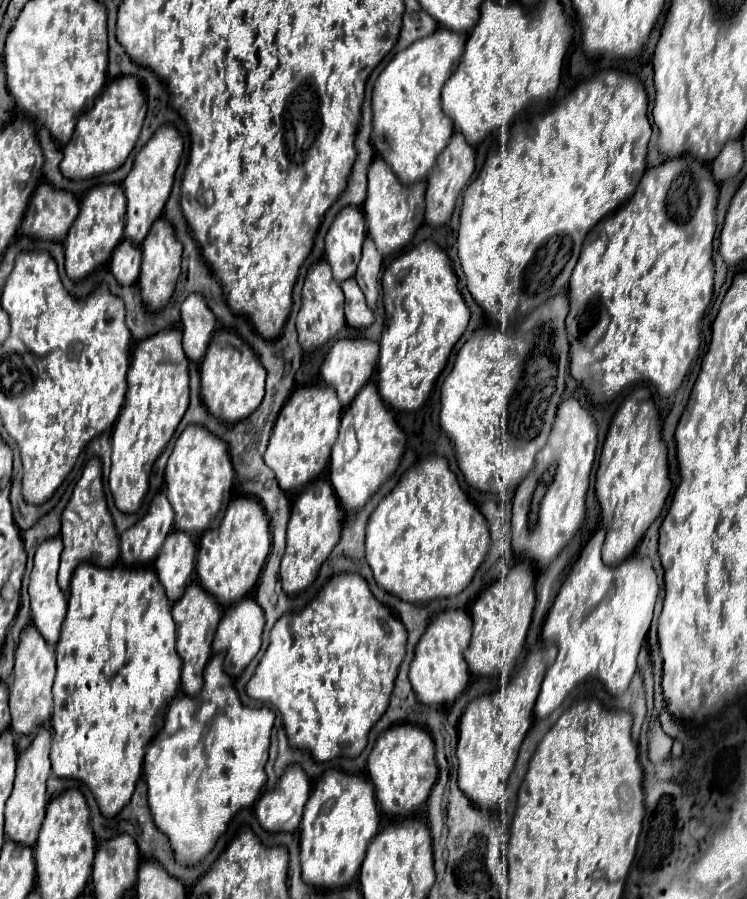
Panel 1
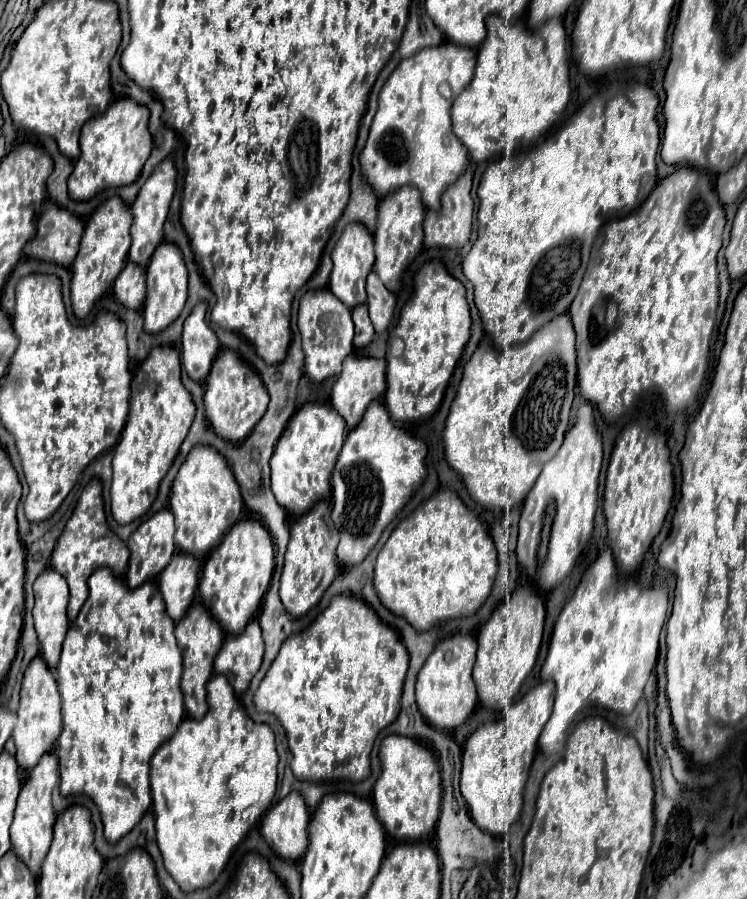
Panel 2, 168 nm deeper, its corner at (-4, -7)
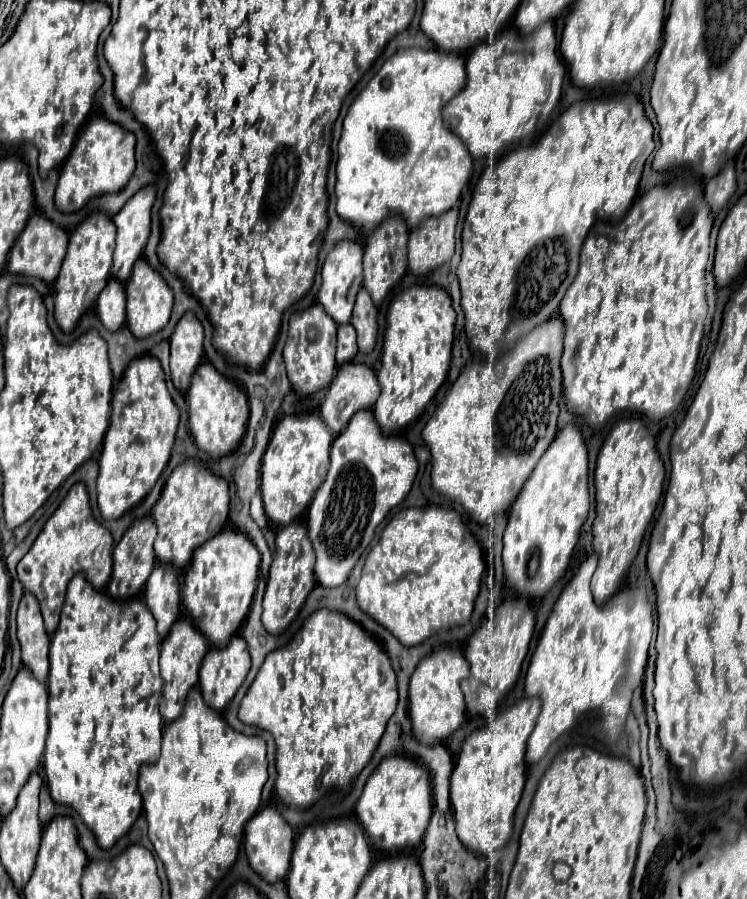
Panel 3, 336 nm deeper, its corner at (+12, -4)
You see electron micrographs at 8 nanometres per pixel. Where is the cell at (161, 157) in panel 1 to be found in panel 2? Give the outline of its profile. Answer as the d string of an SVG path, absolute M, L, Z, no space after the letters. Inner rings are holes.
M164 159L154 173L150 175L150 179L144 183L144 187L140 189L136 201L132 203L132 215L134 215L134 223L132 223L132 247L128 253L128 259L140 267L146 267L154 249L164 241L164 221L168 217L168 209L170 209L170 201L174 195L174 181L176 181L176 169L172 159Z

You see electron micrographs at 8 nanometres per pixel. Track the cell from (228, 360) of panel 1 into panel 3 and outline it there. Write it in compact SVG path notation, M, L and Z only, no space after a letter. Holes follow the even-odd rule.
M202 362L192 376L186 400L190 412L190 432L194 436L196 446L212 458L220 458L234 452L246 432L248 422L248 398L244 390L232 380L224 378L210 362Z

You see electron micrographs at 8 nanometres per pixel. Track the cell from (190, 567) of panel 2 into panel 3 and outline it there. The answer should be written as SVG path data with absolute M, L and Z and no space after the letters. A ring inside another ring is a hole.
M156 564L144 586L144 600L158 622L158 634L166 636L180 614L180 582L172 564Z

